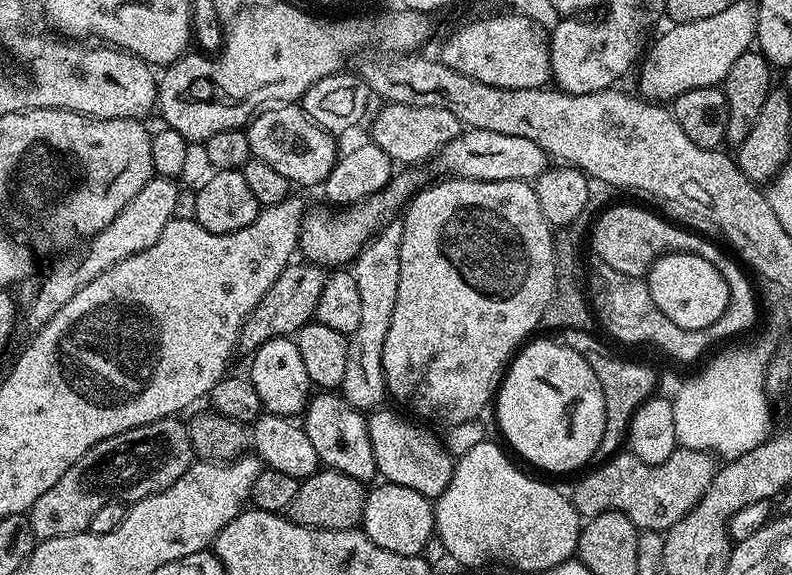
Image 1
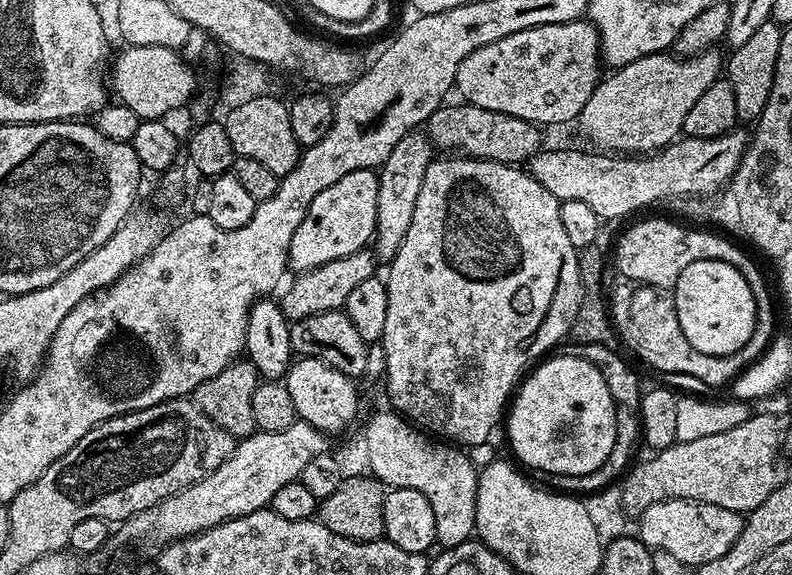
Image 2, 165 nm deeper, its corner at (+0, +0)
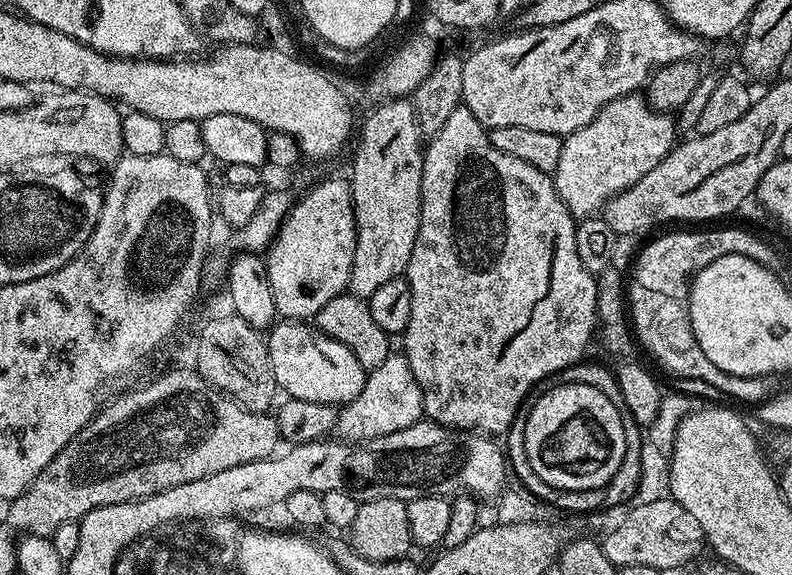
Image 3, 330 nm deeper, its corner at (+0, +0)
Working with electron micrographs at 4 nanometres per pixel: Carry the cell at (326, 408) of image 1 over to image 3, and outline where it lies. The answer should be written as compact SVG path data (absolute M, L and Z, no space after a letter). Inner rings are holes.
M273 323L266 343L276 387L291 399L343 406L358 398L366 375L364 367L350 350L346 350L346 346L342 346L342 342L331 340L311 323Z

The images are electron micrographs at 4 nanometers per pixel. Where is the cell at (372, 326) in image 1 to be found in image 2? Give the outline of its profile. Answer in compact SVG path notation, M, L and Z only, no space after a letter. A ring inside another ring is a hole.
M413 130L405 134L402 142L390 150L390 158L386 158L386 162L380 165L374 237L374 255L377 261L390 262L398 254L398 246L402 246L402 238L406 238L406 230L410 230L410 221L414 218L414 205L418 203L418 190L422 190L422 178L426 178L426 170L432 165L433 159L432 141L423 131Z

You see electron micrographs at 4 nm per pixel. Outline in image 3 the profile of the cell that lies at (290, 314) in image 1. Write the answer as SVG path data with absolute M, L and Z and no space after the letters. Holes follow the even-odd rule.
M389 98L375 106L377 108L365 118L360 128L360 141L356 144L350 175L356 249L347 291L365 298L374 294L378 286L407 273L420 225L425 149L411 99Z

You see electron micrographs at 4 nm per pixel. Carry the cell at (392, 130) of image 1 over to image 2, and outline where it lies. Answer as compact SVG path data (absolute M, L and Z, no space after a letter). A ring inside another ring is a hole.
M460 102L457 108L442 106L426 121L426 135L437 149L445 148L443 151L448 154L463 154L477 160L496 160L500 164L511 164L513 166L523 165L532 159L537 152L541 151L540 144L541 129L531 124L529 120L514 118L510 114L502 114L494 110L482 110L478 106L467 102Z

